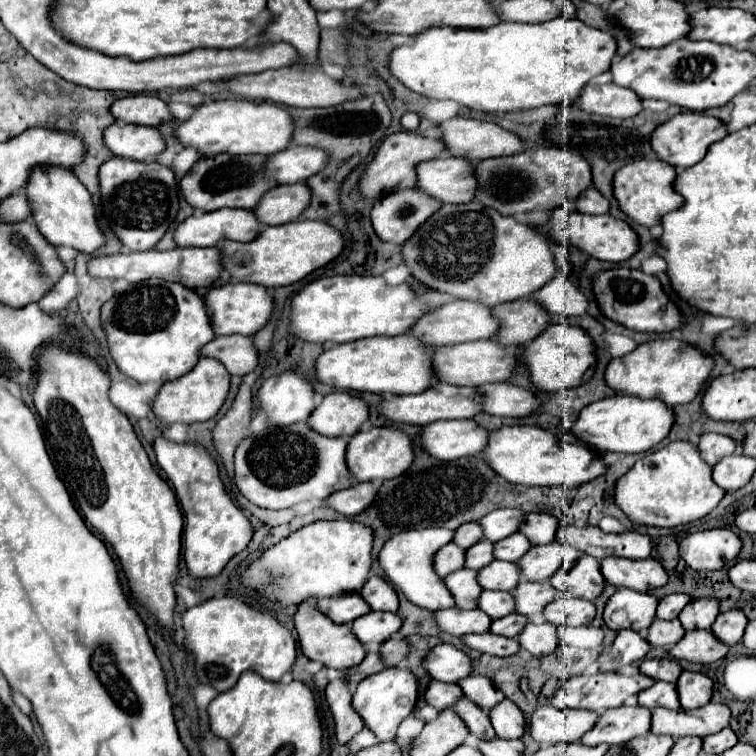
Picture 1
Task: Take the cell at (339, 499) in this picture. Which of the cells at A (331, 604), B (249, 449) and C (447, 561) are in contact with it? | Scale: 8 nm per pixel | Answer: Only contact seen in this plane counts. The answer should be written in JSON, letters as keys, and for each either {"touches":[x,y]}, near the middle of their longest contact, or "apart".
{"A":"apart","B":{"touches":[336,492]},"C":"apart"}

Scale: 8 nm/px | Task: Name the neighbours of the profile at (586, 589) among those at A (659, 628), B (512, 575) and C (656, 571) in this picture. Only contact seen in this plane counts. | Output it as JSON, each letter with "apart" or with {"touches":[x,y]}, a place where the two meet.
{"A":"apart","B":"apart","C":{"touches":[601,571]}}

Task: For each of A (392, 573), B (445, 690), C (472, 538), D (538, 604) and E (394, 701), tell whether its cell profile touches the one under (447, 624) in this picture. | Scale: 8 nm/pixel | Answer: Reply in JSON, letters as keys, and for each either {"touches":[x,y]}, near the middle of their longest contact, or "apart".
{"A":{"touches":[443,608]},"B":"apart","C":"apart","D":"apart","E":"apart"}

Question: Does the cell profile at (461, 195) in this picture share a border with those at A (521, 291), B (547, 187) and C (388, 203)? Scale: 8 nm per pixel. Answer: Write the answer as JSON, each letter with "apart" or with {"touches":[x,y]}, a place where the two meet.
{"A":{"touches":[457,203]},"B":{"touches":[475,180]},"C":{"touches":[428,194]}}

